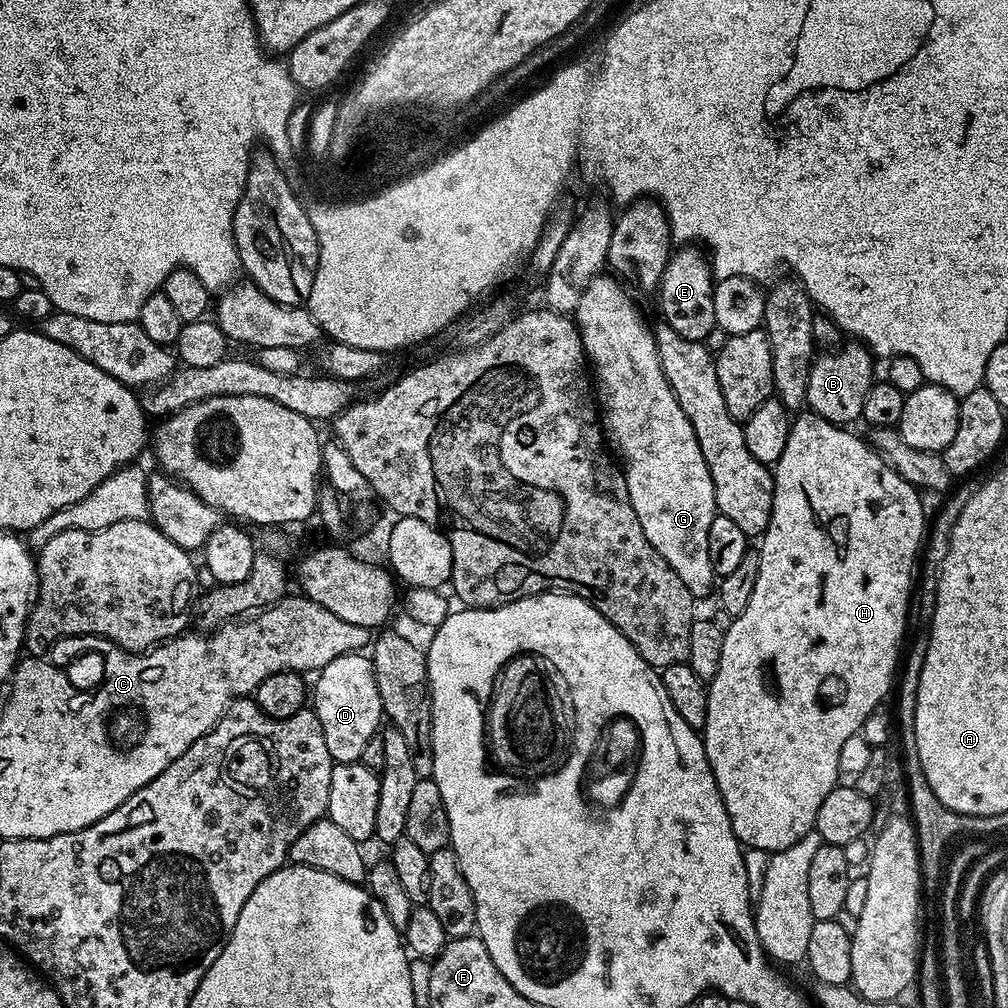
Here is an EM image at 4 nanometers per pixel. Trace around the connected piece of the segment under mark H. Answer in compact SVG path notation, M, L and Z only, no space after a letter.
M804 410L799 413L797 420L793 419L788 426L788 437L786 438L786 450L782 450L782 458L778 458L778 462L774 466L774 479L772 482L772 513L770 514L770 522L768 529L764 531L762 539L759 541L758 551L760 554L760 565L758 566L758 582L754 582L754 595L750 598L746 610L742 610L742 614L734 617L732 625L727 628L722 642L722 662L718 662L718 674L714 674L714 678L708 684L708 709L706 710L706 722L702 729L702 739L704 741L704 749L706 750L706 758L710 762L710 770L714 774L714 778L718 782L718 790L724 799L724 805L728 811L728 817L732 822L732 829L741 845L745 849L757 848L767 854L781 852L786 850L786 846L794 846L794 842L798 836L804 835L806 830L815 829L816 819L818 818L818 809L822 807L822 802L826 802L826 794L830 794L838 786L836 780L840 776L840 755L844 752L844 747L848 744L848 739L859 733L860 727L866 722L866 718L871 712L881 707L885 703L884 699L888 696L888 691L893 691L894 681L897 679L896 663L902 660L902 652L900 656L900 643L904 640L904 627L908 624L908 599L912 596L912 582L914 586L914 576L912 580L912 571L917 571L918 557L922 552L922 545L926 540L926 520L924 524L924 504L920 501L921 493L910 482L906 482L906 478L902 478L892 469L891 464L876 451L875 447L867 439L864 440L860 436L855 436L852 430L839 424L832 424L826 418L822 418L811 410Z

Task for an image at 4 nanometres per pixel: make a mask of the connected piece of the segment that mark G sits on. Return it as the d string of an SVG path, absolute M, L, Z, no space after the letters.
M607 275L594 277L574 313L584 343L584 355L594 373L594 384L602 405L602 428L607 439L611 443L613 440L620 451L619 459L630 490L630 502L634 506L634 514L638 514L638 522L642 522L642 530L646 530L650 546L666 558L670 570L682 578L682 586L686 586L694 598L708 596L711 592L713 595L714 573L710 566L708 539L710 522L714 522L718 515L714 482L710 478L706 458L702 458L694 426L690 426L690 418L682 414L682 406L678 406L674 390L670 390L670 382L666 382L666 374L662 374L653 329L650 324L648 328L639 310L632 305L631 298L624 293L625 285Z

